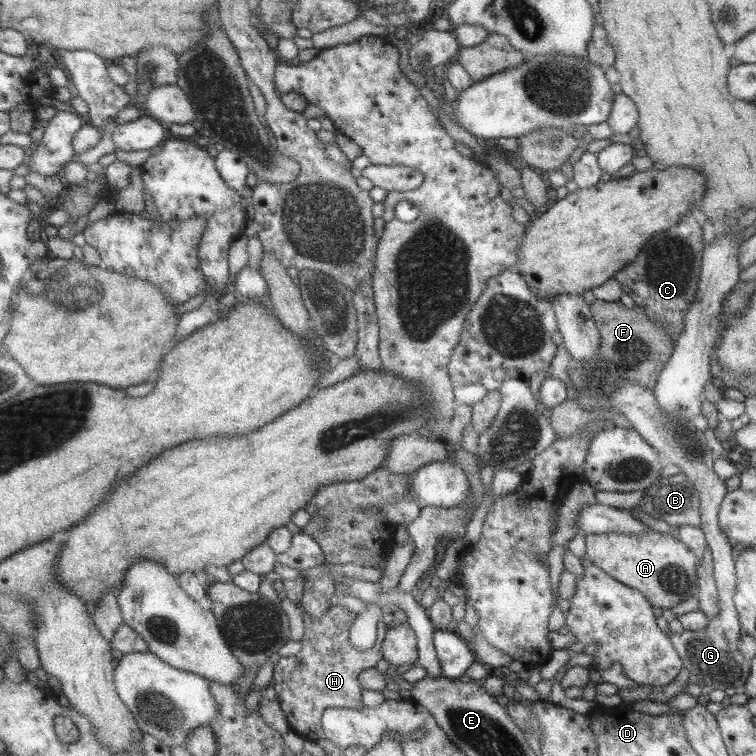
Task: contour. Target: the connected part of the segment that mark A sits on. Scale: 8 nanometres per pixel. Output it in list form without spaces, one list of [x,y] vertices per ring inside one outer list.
[[[648,529],[643,534],[587,533],[584,539],[585,557],[591,564],[617,582],[638,590],[657,608],[673,608],[682,600],[697,594],[697,565],[703,564],[700,557],[675,535]]]

